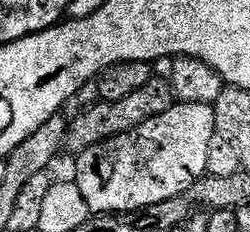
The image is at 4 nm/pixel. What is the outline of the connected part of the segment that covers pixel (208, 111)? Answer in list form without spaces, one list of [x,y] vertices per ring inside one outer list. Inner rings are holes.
[[[179,102],[159,116],[149,118],[141,126],[78,153],[79,165],[75,168],[73,180],[78,184],[81,194],[85,194],[85,202],[95,214],[132,212],[153,206],[157,202],[165,202],[165,198],[187,192],[193,182],[207,175],[209,142],[213,142],[216,134],[215,109],[212,105]]]

